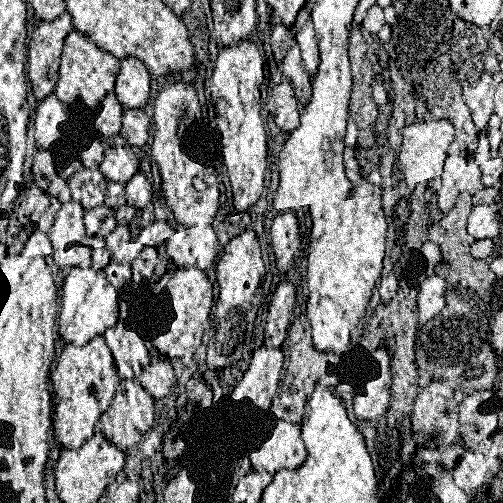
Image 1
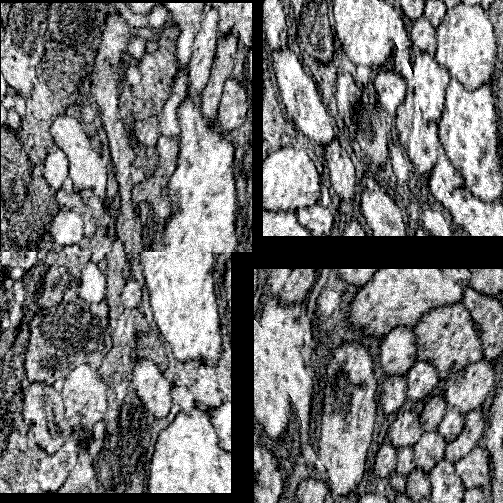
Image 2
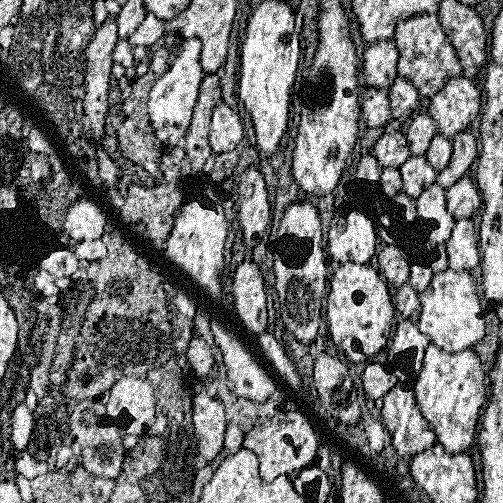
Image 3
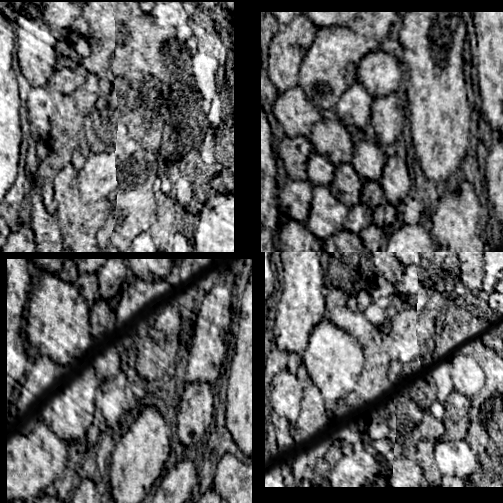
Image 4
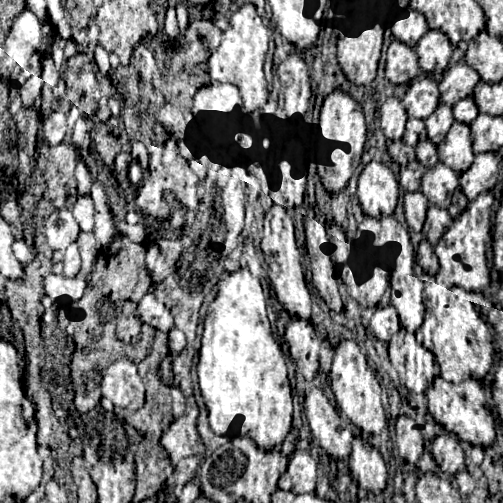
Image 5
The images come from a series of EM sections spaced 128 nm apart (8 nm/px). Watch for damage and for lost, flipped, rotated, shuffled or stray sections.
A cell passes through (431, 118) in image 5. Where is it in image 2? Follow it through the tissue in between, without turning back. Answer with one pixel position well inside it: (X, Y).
(429, 449)

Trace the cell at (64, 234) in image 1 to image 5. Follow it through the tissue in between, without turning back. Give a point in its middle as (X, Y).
(455, 152)

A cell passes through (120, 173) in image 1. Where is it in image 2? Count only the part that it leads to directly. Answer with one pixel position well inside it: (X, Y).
(405, 430)

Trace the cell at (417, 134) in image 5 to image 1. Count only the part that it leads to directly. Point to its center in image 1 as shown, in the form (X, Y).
(115, 194)

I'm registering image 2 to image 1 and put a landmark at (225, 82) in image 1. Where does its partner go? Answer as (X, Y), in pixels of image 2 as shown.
(299, 367)

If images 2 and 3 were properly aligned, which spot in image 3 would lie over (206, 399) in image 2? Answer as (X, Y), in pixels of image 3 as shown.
(255, 416)

